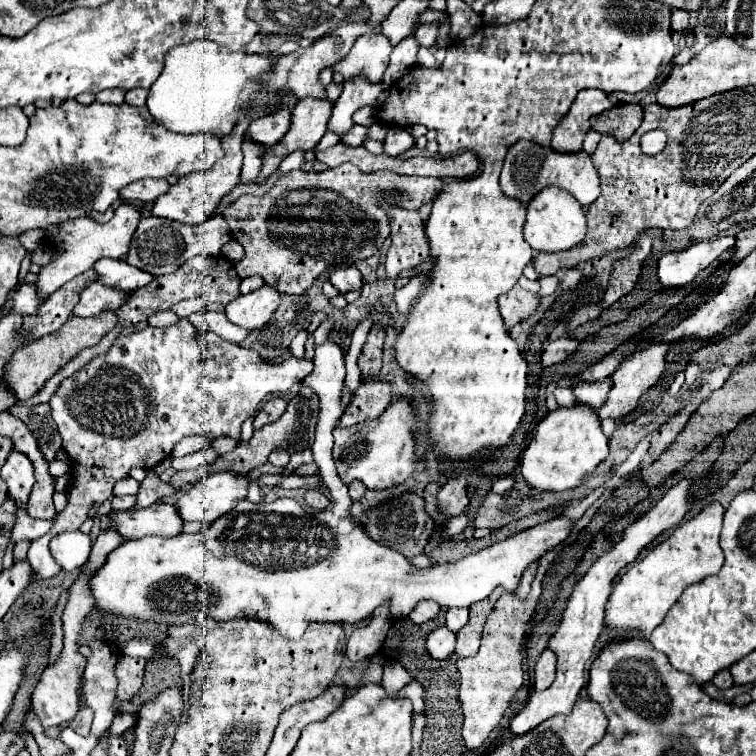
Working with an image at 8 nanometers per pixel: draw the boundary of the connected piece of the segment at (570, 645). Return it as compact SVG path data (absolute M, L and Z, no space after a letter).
M682 479L676 487L672 487L642 519L638 519L636 523L632 523L626 531L620 543L616 543L606 555L602 555L592 567L590 571L576 583L572 597L568 601L568 607L564 611L562 623L556 631L556 635L550 639L548 647L558 655L558 673L554 683L544 689L544 691L534 691L526 703L526 707L512 719L510 723L510 731L514 735L526 735L528 731L532 731L534 727L538 727L540 723L544 723L546 719L558 715L558 713L570 713L574 703L580 697L580 689L584 687L586 679L584 679L584 667L588 663L588 659L594 653L598 635L602 631L602 621L604 621L604 605L612 593L612 583L614 577L620 573L622 567L630 565L632 561L636 561L636 557L640 555L640 551L644 547L648 547L656 537L660 537L662 533L676 529L676 525L684 519L684 515L690 509L690 483L688 479Z

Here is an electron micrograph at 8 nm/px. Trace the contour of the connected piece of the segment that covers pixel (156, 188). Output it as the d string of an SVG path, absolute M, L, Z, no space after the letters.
M144 179L144 181L134 181L132 185L126 185L120 191L120 199L124 201L140 201L140 203L154 203L160 195L168 191L168 181L166 179Z

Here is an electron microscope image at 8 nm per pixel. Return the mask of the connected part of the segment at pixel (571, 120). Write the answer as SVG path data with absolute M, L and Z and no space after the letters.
M584 89L578 93L568 115L554 129L552 149L558 153L576 153L582 149L584 137L590 131L590 117L612 109L614 103L598 89Z

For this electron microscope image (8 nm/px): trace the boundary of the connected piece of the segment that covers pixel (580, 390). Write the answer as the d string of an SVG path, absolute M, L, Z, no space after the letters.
M604 379L604 381L584 381L584 383L578 383L574 387L574 395L578 399L580 405L586 405L590 409L598 409L604 401L606 401L606 395L608 395L608 389L612 389L612 381L610 379Z

